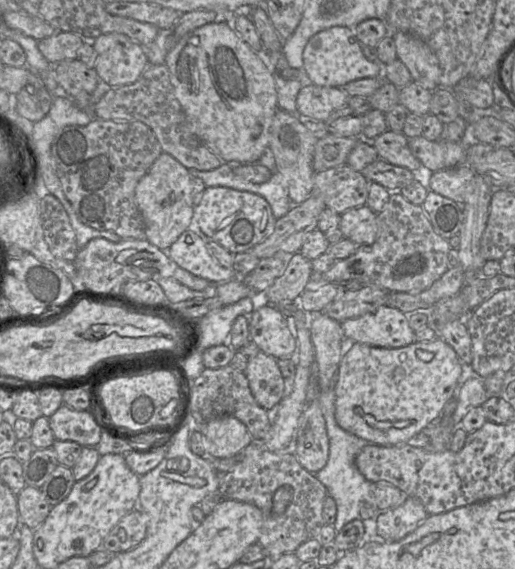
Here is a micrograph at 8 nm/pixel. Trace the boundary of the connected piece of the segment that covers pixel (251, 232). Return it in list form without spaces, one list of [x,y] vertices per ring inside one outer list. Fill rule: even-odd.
[[[206,187],[188,229],[207,241],[214,241],[235,255],[252,249],[274,230],[275,221],[269,203],[260,195],[229,187]]]

